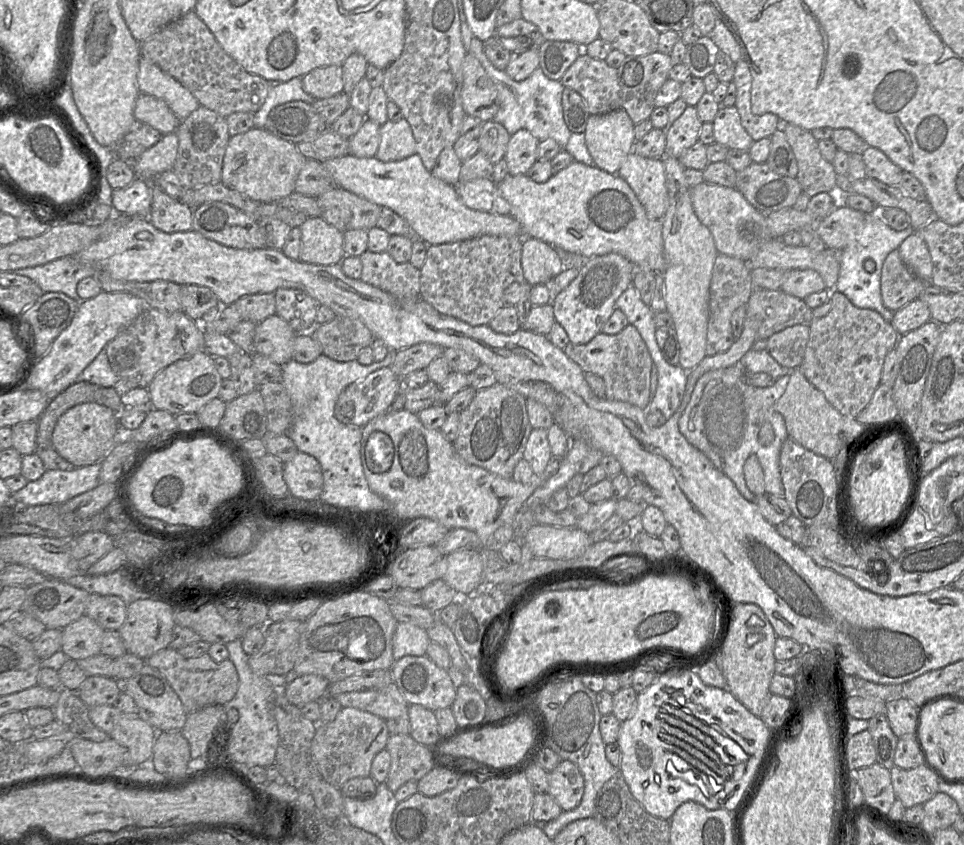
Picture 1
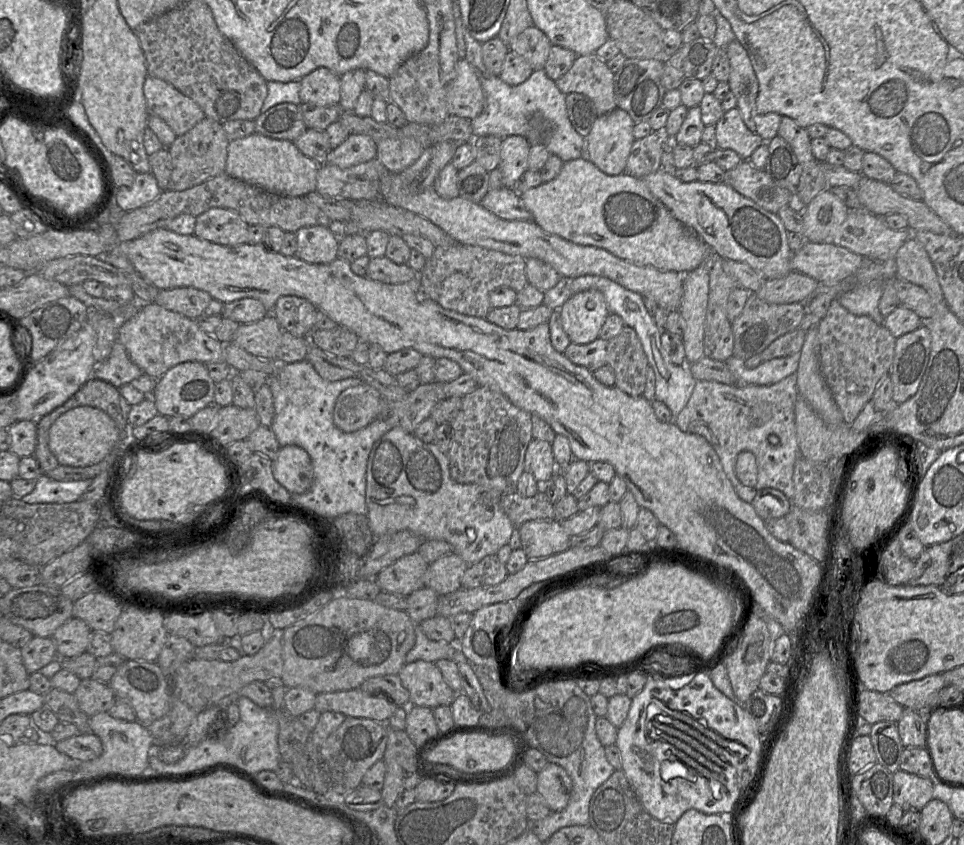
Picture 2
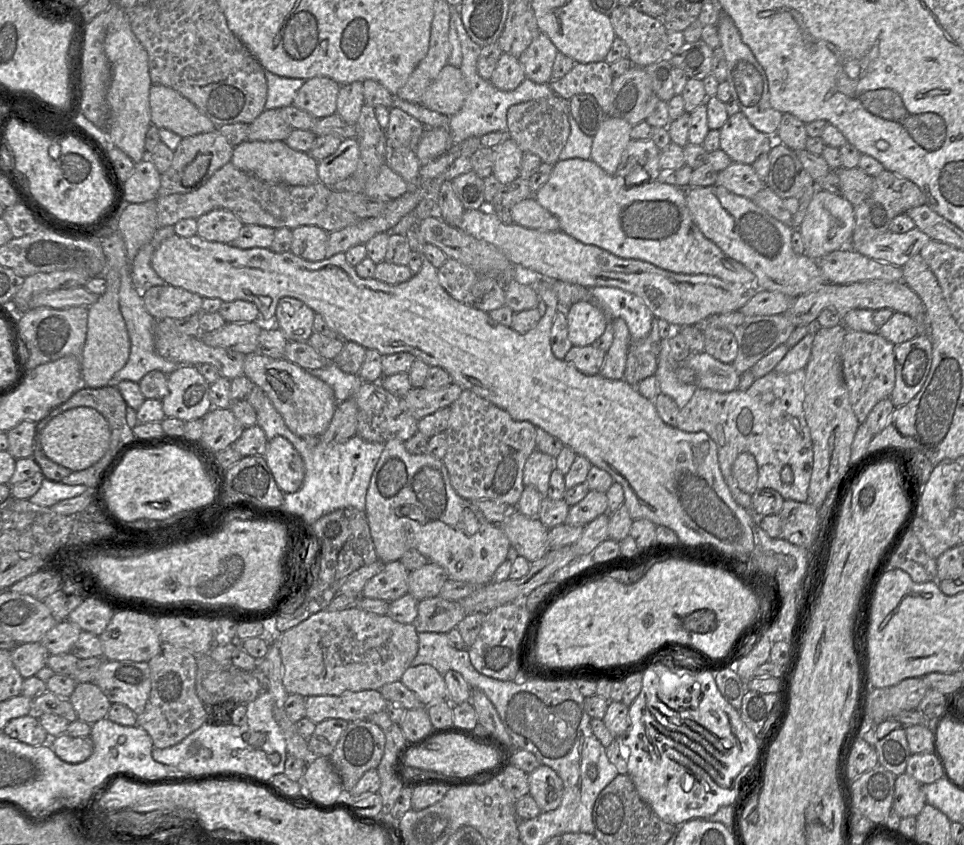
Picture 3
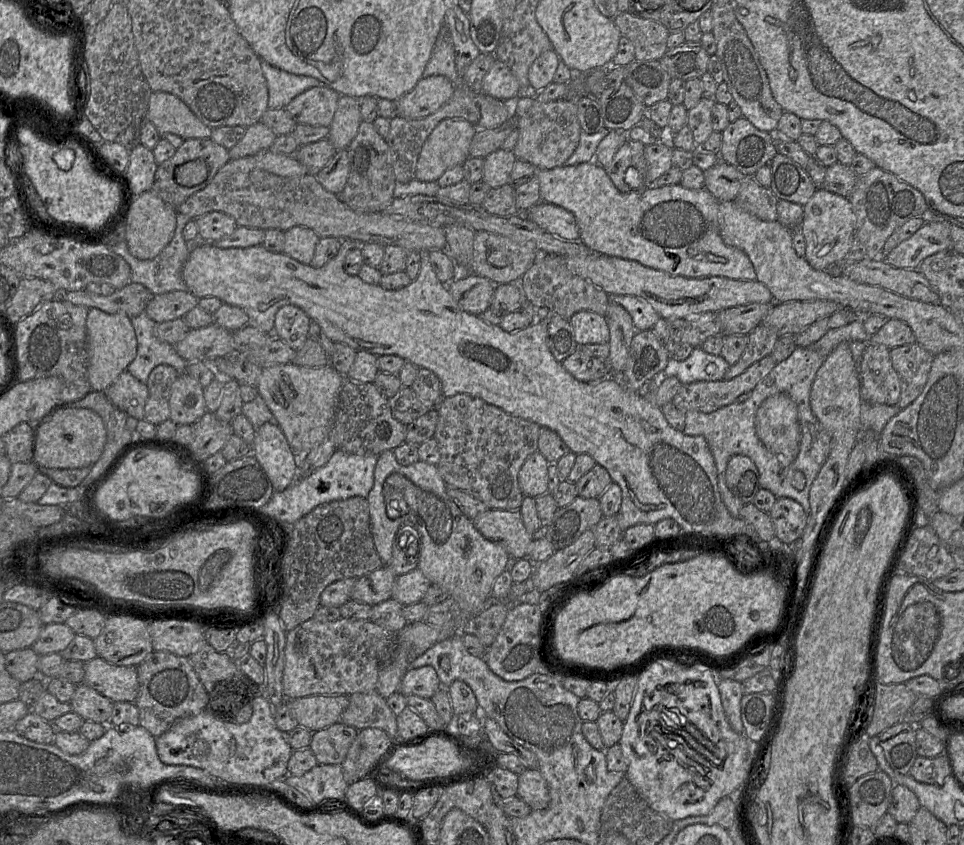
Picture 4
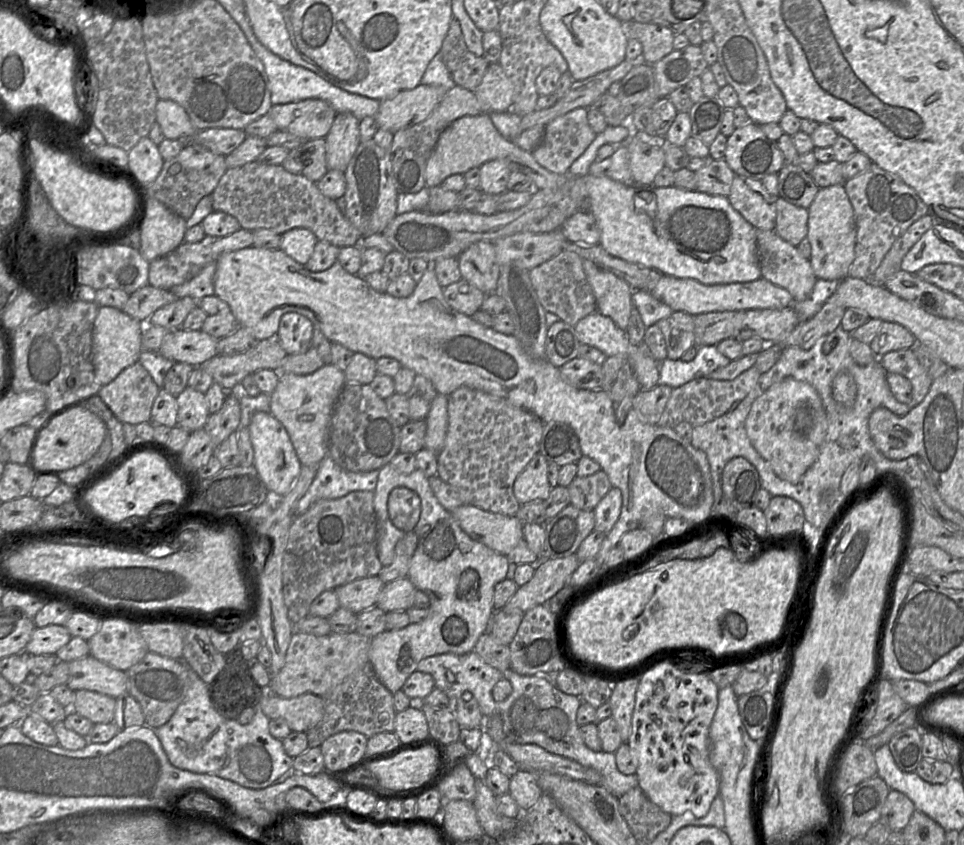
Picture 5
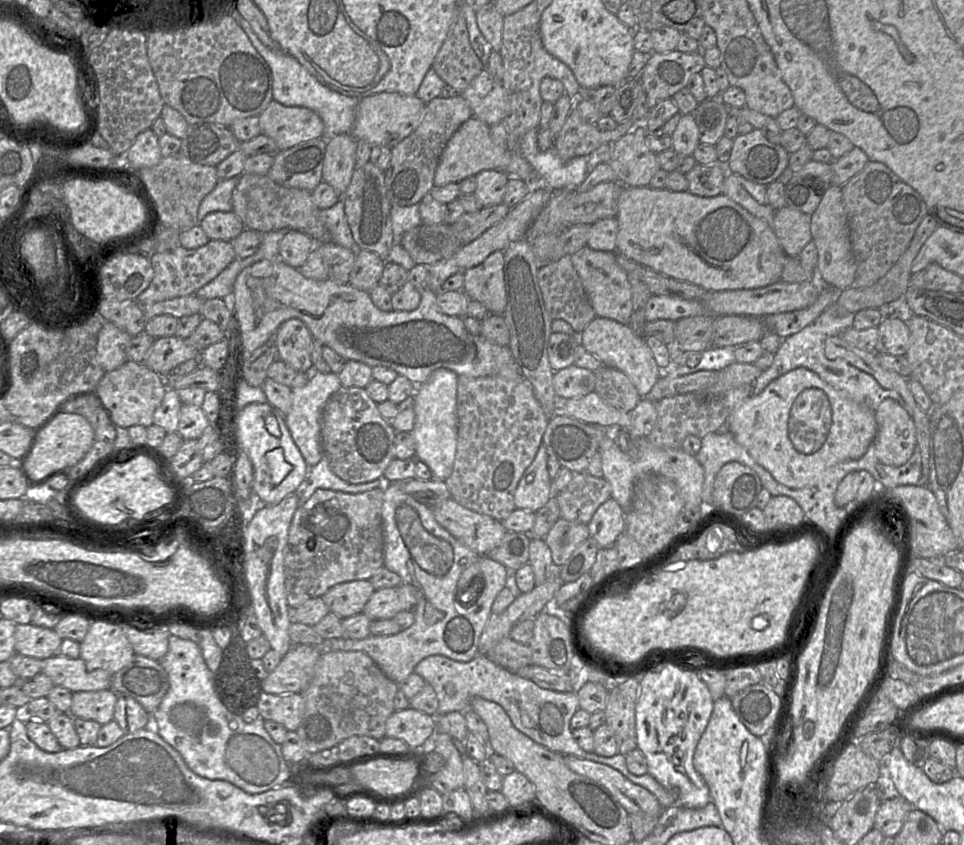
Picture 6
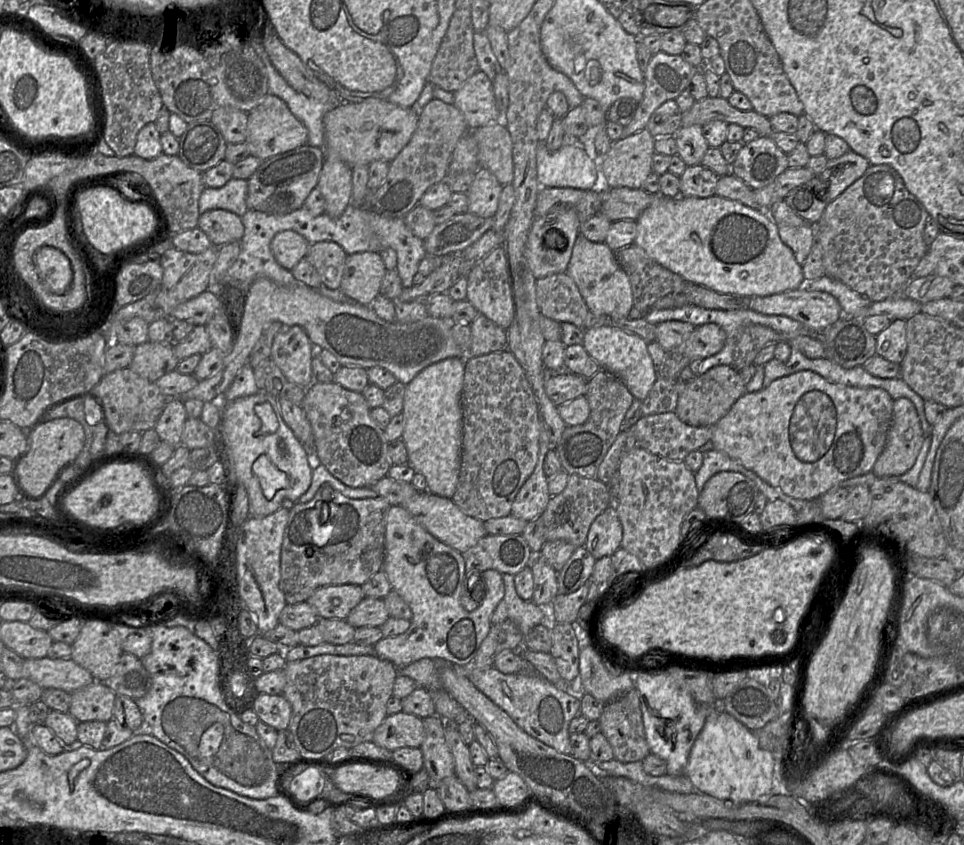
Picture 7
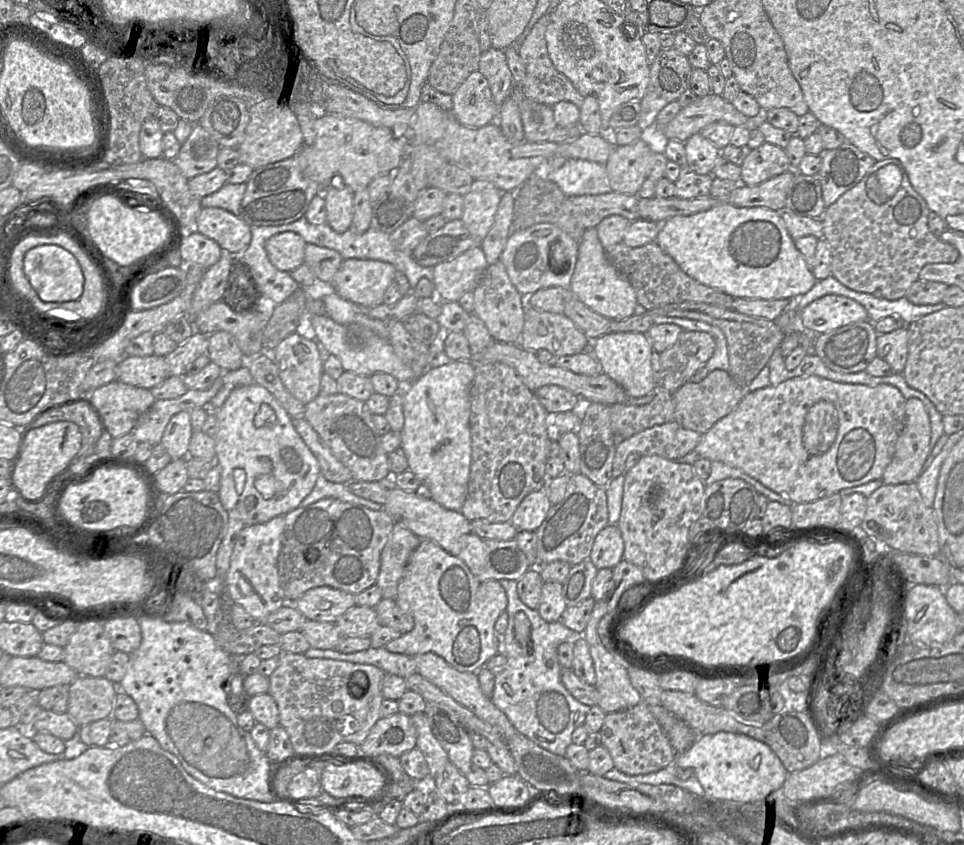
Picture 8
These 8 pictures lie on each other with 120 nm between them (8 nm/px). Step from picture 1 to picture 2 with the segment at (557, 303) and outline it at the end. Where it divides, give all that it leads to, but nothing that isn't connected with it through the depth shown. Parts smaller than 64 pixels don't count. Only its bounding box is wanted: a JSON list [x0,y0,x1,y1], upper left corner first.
[559,289,610,344]

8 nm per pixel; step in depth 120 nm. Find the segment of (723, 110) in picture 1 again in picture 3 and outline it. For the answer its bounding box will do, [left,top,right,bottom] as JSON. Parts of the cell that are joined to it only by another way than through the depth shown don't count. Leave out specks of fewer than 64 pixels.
[719,111,776,165]

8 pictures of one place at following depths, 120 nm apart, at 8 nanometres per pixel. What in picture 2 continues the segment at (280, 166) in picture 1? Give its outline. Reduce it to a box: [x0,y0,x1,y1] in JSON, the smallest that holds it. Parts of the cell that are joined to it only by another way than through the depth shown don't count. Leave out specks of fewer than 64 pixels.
[225,133,319,196]

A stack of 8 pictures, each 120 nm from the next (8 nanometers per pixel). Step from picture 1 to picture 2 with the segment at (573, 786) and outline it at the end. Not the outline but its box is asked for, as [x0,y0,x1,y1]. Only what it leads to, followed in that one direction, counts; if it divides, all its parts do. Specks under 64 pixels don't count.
[537,763,572,812]

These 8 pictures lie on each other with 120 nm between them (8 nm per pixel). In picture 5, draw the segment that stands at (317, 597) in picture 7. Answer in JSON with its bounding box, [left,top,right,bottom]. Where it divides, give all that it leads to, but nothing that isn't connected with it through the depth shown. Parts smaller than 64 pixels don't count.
[336,576,385,614]

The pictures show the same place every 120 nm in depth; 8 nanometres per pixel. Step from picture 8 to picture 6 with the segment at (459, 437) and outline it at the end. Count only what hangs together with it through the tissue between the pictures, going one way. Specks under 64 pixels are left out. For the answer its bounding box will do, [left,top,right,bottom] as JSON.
[412,368,458,481]

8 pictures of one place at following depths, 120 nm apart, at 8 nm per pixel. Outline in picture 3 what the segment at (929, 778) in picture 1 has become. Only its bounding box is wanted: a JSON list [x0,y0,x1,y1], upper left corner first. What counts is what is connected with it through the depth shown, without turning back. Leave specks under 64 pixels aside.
[892,773,926,817]

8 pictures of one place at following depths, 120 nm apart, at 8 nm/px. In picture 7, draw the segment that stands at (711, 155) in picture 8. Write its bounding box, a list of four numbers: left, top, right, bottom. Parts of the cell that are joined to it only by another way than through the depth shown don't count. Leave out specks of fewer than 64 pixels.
[674,126,709,166]

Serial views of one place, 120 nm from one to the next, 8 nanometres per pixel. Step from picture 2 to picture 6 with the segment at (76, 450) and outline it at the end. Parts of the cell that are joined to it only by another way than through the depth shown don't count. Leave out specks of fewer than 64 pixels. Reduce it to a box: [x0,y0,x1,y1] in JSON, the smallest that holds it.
[23,413,94,485]

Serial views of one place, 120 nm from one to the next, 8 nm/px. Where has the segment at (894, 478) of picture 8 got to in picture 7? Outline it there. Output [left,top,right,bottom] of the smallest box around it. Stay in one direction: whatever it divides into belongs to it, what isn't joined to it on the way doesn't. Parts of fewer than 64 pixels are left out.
[872,398,924,477]

